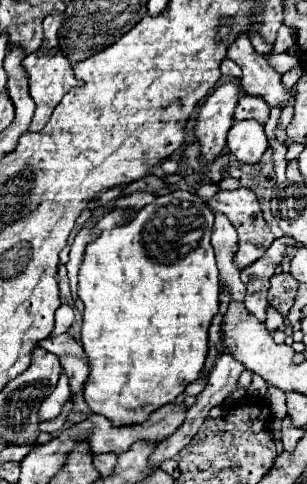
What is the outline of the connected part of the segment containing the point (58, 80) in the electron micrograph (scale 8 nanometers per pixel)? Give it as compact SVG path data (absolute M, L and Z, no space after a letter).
M38 49L24 59L24 67L30 79L30 97L36 103L30 131L42 131L64 93L76 85L82 85L82 81L74 77L72 65L68 63L68 57L62 55L62 51L52 55L50 49Z

